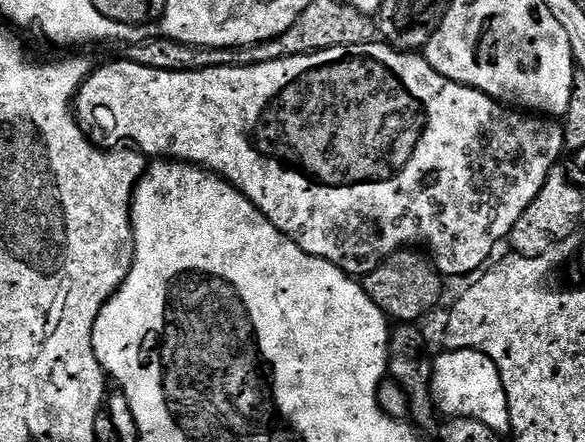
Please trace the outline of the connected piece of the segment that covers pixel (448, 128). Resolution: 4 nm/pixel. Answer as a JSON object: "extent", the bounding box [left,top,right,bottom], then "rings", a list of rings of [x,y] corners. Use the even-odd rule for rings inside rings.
{"extent":[72,40,566,279],"rings":[[[382,40],[328,48],[255,66],[217,66],[188,72],[160,72],[156,68],[144,68],[135,62],[119,60],[99,70],[98,67],[93,69],[86,77],[86,83],[79,88],[72,106],[79,126],[95,146],[114,148],[119,144],[129,144],[151,159],[189,162],[191,166],[203,167],[229,180],[243,196],[252,200],[256,209],[262,211],[281,234],[291,238],[301,250],[336,264],[351,276],[370,274],[391,254],[411,244],[427,246],[422,248],[428,251],[428,257],[439,274],[447,279],[462,278],[465,274],[477,275],[495,257],[493,254],[498,242],[505,243],[509,239],[516,220],[524,216],[524,208],[536,200],[536,192],[544,188],[544,180],[548,180],[550,171],[559,165],[566,139],[561,121],[546,116],[531,116],[514,108],[507,109],[503,103],[476,88],[440,76],[440,72],[433,70],[421,53],[395,50]]]}

